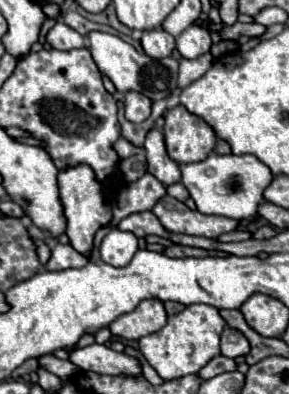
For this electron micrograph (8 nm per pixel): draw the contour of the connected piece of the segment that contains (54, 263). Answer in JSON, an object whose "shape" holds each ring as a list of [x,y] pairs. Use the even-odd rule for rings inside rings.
{"shape":[[[56,244],[52,248],[50,260],[42,266],[42,270],[66,270],[66,268],[82,268],[88,260],[78,254],[70,244]]]}

